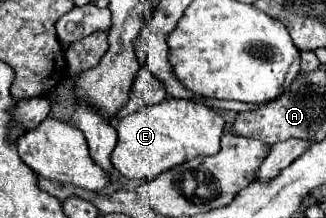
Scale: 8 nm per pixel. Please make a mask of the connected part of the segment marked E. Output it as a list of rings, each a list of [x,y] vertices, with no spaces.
[[[167,97],[161,103],[143,107],[119,121],[119,139],[111,153],[111,163],[125,177],[147,181],[197,155],[217,153],[223,127],[225,121],[211,107],[197,101]]]

